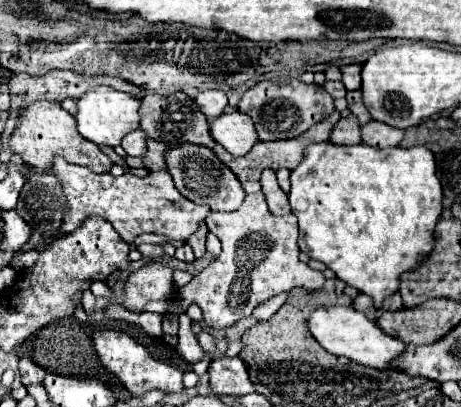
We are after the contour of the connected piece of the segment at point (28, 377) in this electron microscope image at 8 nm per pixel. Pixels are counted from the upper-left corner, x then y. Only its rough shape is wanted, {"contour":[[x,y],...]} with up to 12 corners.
{"contour":[[20,358],[24,386],[42,384],[46,370]]}

